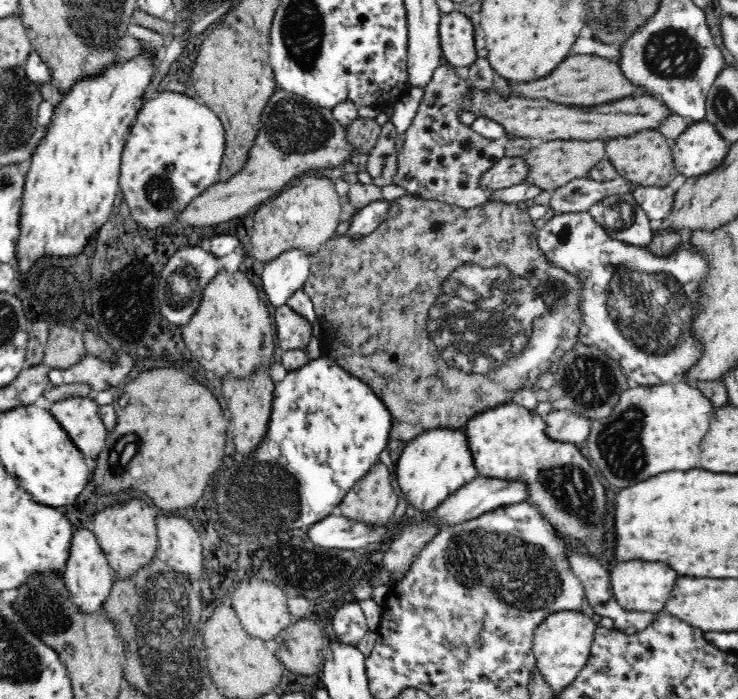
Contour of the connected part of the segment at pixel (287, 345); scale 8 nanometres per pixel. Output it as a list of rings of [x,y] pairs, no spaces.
[[[288,305],[276,307],[274,320],[276,320],[280,347],[284,351],[293,349],[305,351],[313,337],[311,321]]]

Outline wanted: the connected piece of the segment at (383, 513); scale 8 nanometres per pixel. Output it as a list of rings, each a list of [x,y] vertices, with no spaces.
[[[376,462],[368,476],[360,479],[341,500],[344,516],[370,525],[388,523],[398,506],[392,472],[386,464]]]

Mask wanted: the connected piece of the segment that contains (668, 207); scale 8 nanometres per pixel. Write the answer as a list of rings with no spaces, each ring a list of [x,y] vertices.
[[[679,175],[665,187],[637,185],[633,193],[636,202],[646,211],[654,224],[662,222],[674,210],[674,198],[680,186],[684,186],[686,176]]]

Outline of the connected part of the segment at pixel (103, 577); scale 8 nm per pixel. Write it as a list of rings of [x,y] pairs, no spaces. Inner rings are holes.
[[[84,527],[74,528],[62,573],[66,579],[66,588],[72,594],[72,601],[80,610],[88,613],[102,611],[104,600],[110,594],[110,587],[116,575],[93,531]]]

